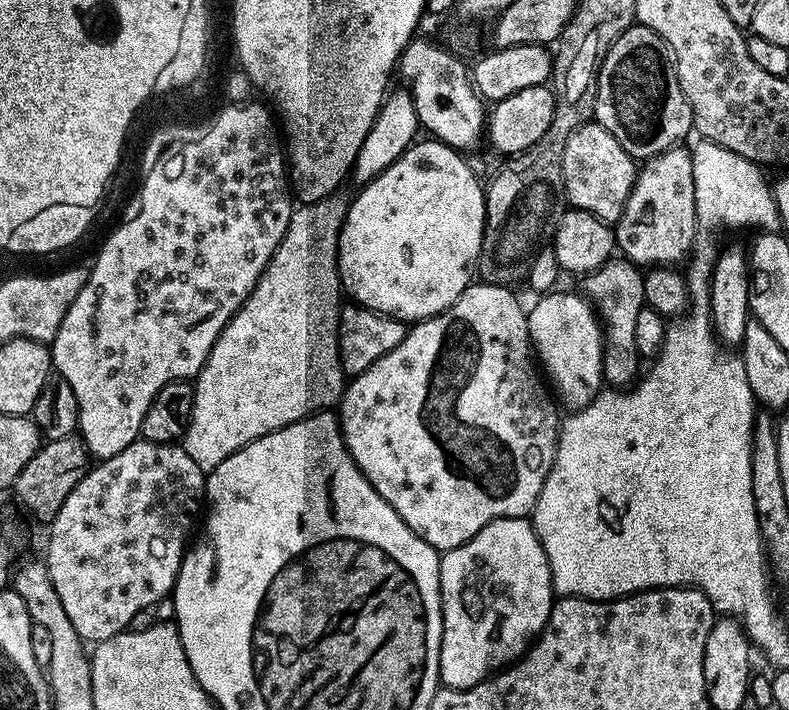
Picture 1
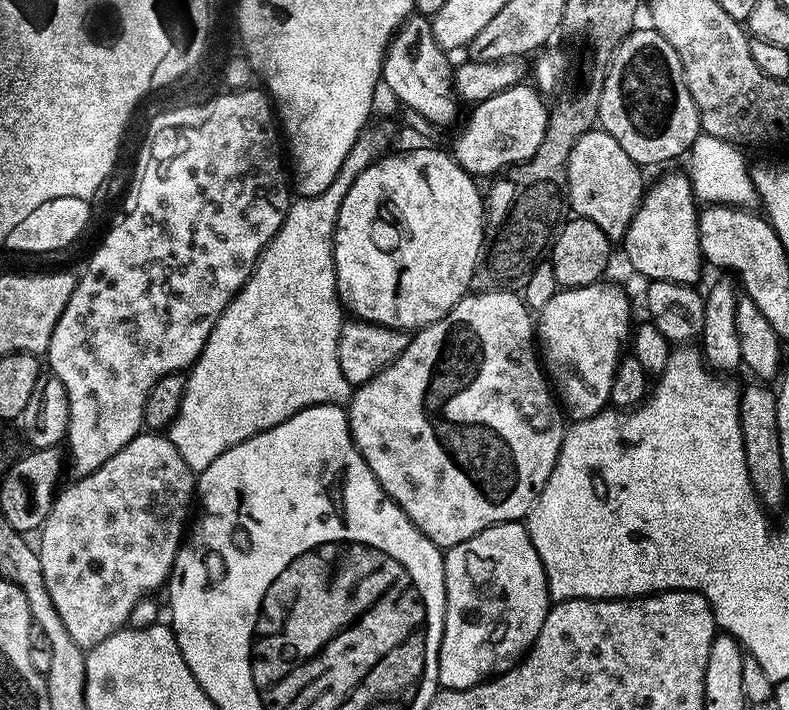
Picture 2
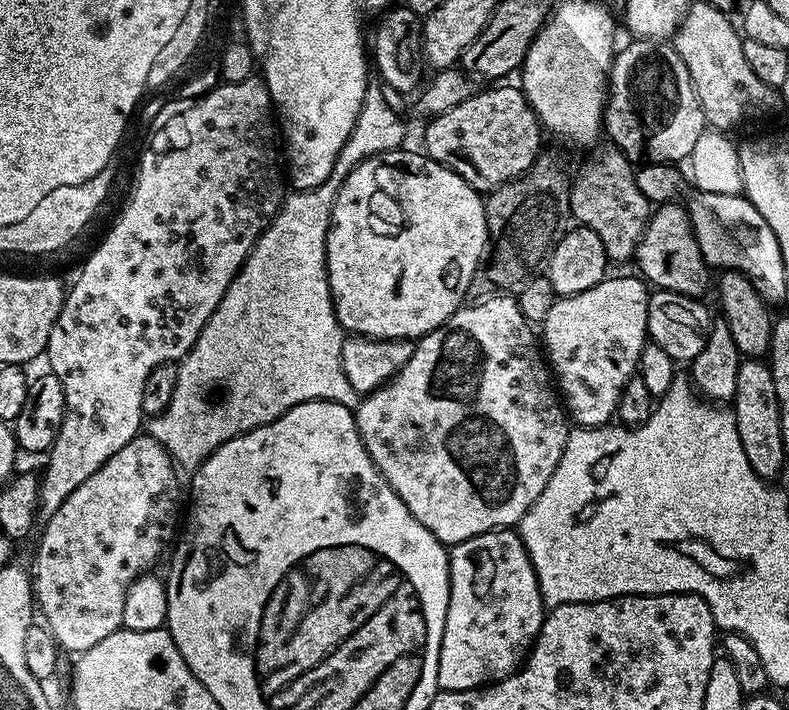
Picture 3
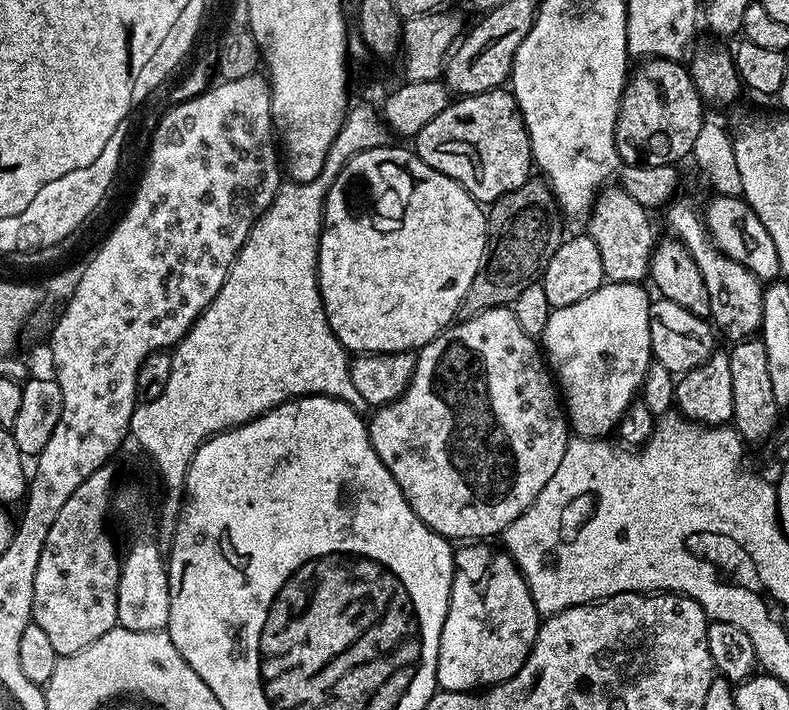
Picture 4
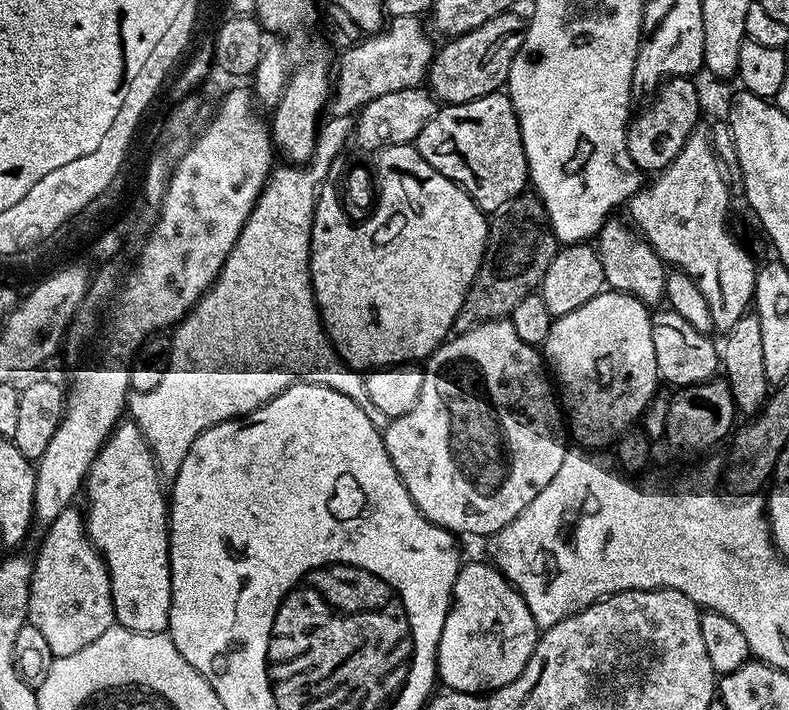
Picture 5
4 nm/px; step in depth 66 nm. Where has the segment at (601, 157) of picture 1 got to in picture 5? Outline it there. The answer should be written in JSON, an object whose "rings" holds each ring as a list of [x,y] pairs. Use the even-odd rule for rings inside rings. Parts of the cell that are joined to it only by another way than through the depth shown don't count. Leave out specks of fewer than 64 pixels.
{"rings":[[[608,219],[594,240],[596,253],[602,262],[605,285],[613,292],[630,294],[644,304],[656,306],[659,300],[661,303],[666,297],[666,282],[669,278],[666,265],[635,227],[629,226],[623,219],[616,219]]]}

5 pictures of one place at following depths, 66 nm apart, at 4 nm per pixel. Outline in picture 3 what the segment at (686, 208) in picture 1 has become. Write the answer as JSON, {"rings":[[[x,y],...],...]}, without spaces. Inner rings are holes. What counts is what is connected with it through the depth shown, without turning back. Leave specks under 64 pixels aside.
{"rings":[[[676,202],[661,204],[649,215],[648,224],[636,247],[634,264],[640,267],[639,275],[656,290],[700,298],[708,288],[710,267],[699,252],[687,213]]]}

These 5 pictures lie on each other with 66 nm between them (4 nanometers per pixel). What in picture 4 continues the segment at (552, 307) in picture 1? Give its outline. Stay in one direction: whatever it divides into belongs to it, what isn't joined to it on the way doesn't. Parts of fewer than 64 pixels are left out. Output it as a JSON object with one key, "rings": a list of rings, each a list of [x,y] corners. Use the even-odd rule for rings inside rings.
{"rings":[[[643,283],[601,284],[594,294],[586,294],[574,306],[554,308],[546,322],[542,337],[542,352],[558,385],[571,431],[580,438],[604,438],[615,429],[622,414],[637,399],[644,375],[653,359],[650,340],[649,289]]]}

